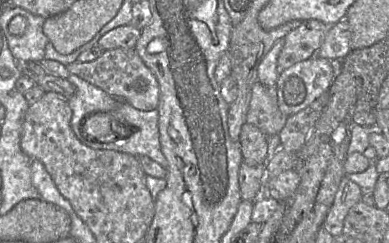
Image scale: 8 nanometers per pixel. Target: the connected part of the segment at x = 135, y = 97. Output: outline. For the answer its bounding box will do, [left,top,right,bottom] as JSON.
[66,49,159,111]

